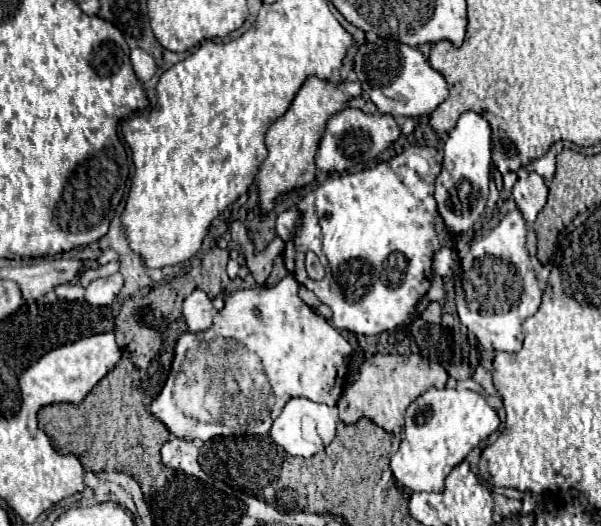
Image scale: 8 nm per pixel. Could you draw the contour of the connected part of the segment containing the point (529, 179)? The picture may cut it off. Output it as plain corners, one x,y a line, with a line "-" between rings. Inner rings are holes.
526,173
514,183
512,197
522,217
528,221
528,225
532,225
536,215
542,211
546,203
546,195
548,195
548,187
538,173

